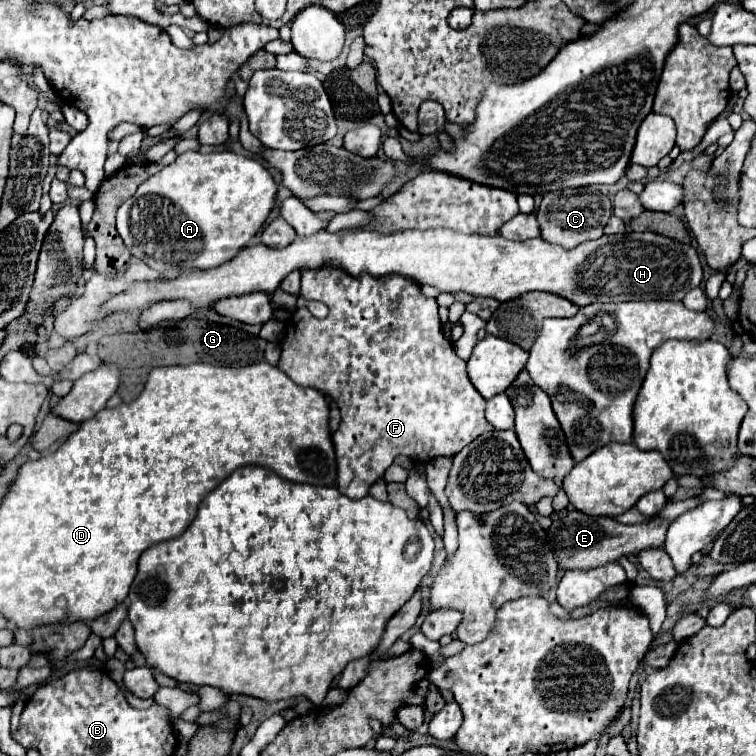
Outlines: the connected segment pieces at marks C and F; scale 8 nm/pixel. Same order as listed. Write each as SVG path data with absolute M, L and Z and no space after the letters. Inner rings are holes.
M548 193L538 209L538 223L542 229L542 239L554 245L562 245L566 249L578 247L584 241L602 237L602 231L612 215L612 203L604 193L586 193L586 195L572 195L566 197L566 193Z
M320 267L320 269L302 269L302 289L300 295L304 299L312 299L312 301L322 301L328 305L328 317L324 319L316 319L306 307L298 309L286 323L285 336L282 339L282 359L278 363L278 367L298 385L308 385L314 387L318 391L322 391L324 395L330 395L338 407L340 407L340 427L338 431L332 435L334 439L334 447L336 447L336 459L338 459L338 481L336 487L338 491L342 491L346 497L350 499L362 499L364 495L368 495L368 489L382 479L384 471L392 465L396 455L406 455L416 463L430 463L430 459L436 457L454 457L460 449L464 449L470 441L474 441L476 437L480 437L486 431L492 431L494 427L486 421L484 417L484 409L486 409L486 401L484 397L476 391L476 387L470 383L468 375L466 375L466 361L462 361L452 343L448 339L444 339L442 335L442 323L438 319L438 303L436 299L428 299L422 295L420 285L410 279L410 277L402 277L402 275L386 275L386 279L374 279L372 275L360 275L360 277L352 277L346 271L338 269L338 267Z

